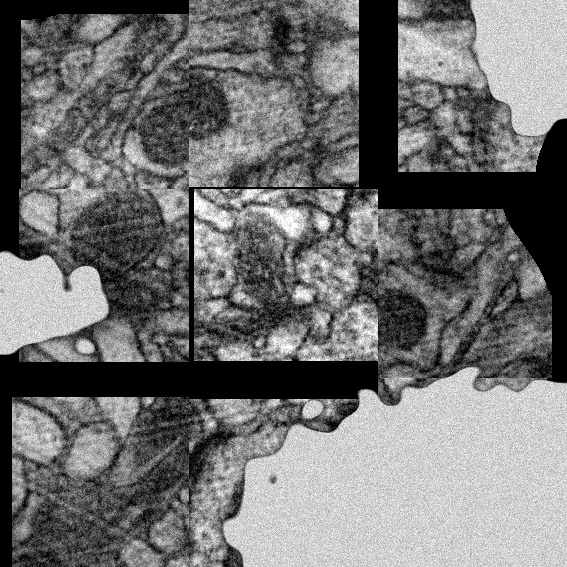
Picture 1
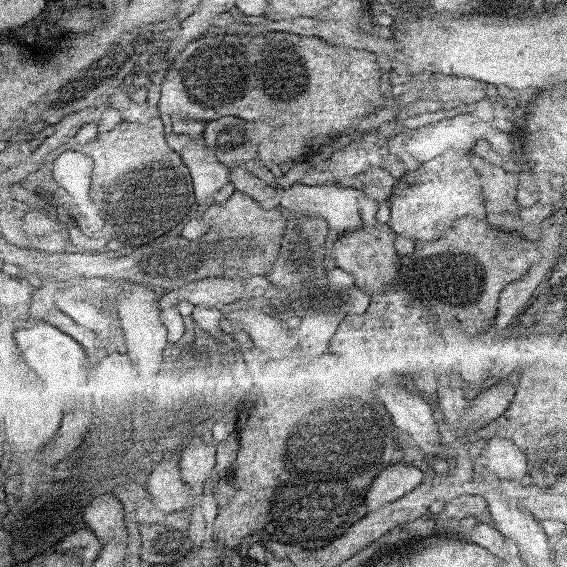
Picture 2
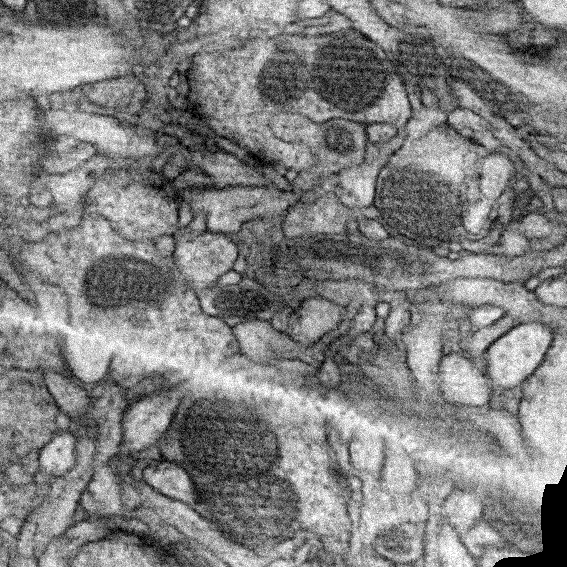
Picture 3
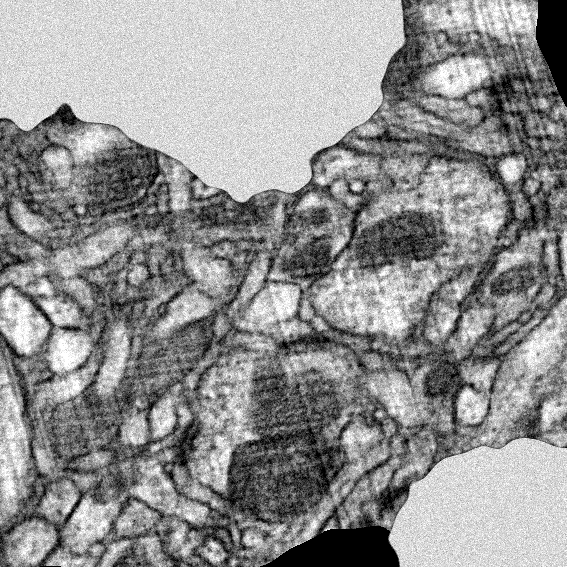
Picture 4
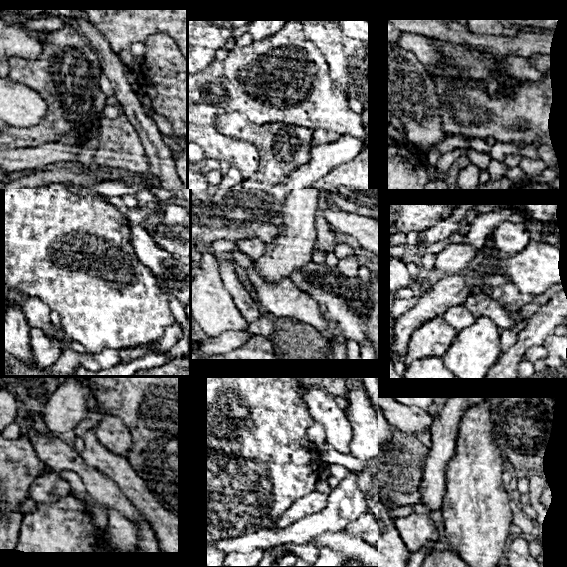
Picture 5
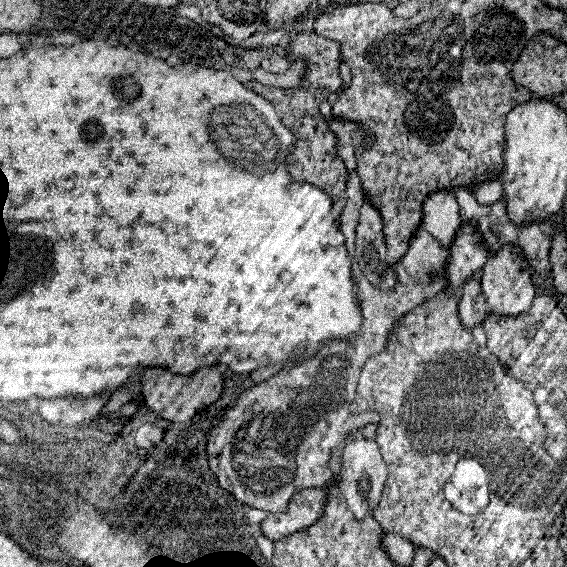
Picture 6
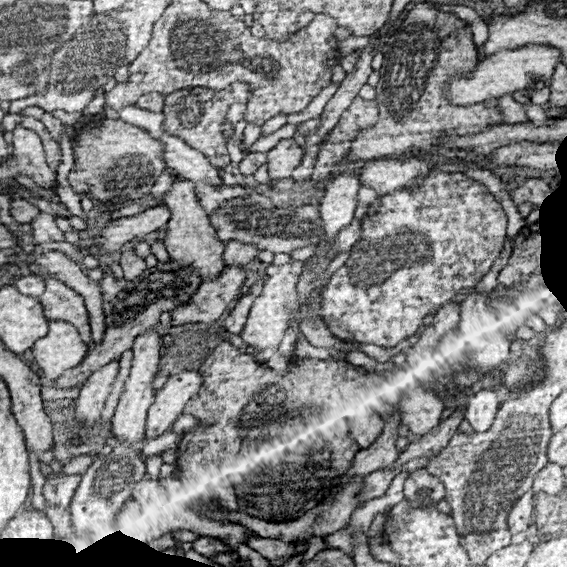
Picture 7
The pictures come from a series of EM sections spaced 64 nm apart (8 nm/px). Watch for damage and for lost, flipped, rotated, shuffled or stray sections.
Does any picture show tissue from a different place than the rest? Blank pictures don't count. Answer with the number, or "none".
6

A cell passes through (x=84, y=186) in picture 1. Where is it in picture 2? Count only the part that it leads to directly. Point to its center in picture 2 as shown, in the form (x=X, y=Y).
(x=109, y=121)

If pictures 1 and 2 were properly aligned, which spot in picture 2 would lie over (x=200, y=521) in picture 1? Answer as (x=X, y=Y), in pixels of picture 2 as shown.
(x=250, y=459)

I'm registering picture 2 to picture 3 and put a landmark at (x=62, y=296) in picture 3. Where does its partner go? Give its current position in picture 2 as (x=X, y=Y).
(x=506, y=292)

